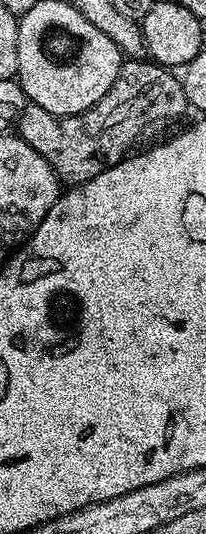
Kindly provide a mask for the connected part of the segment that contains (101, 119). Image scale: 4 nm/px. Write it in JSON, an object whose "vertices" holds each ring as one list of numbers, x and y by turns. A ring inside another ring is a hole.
{"vertices":[[134,56,123,61,112,88,84,112,57,118,33,104,24,108,16,123,16,133,48,160,59,183,73,188,100,176,100,172,119,162,119,156,129,151,126,149,145,132,146,126,170,122,188,110,181,77,153,60,142,60]]}

